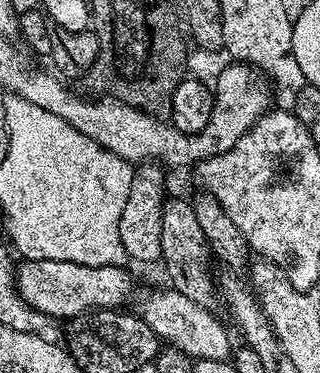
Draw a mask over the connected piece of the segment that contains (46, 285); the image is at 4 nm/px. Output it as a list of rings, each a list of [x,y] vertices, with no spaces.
[[[55,259],[21,260],[16,265],[16,290],[34,311],[71,319],[92,310],[119,310],[132,293],[132,277],[124,265],[88,267]]]

